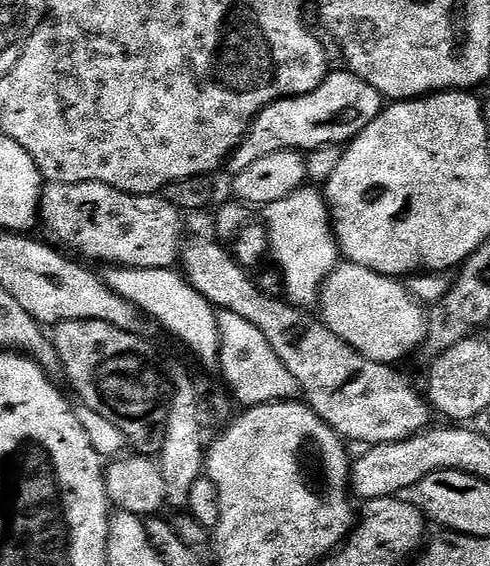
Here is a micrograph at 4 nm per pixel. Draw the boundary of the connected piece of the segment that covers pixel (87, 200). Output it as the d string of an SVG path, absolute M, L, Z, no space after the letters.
M47 182L42 196L39 197L38 221L41 226L43 222L43 230L47 233L45 238L50 245L62 248L91 264L103 262L102 264L107 266L129 268L171 268L180 261L181 247L185 241L184 215L177 208L173 208L173 204L169 204L166 198L150 194L126 194L100 182Z

